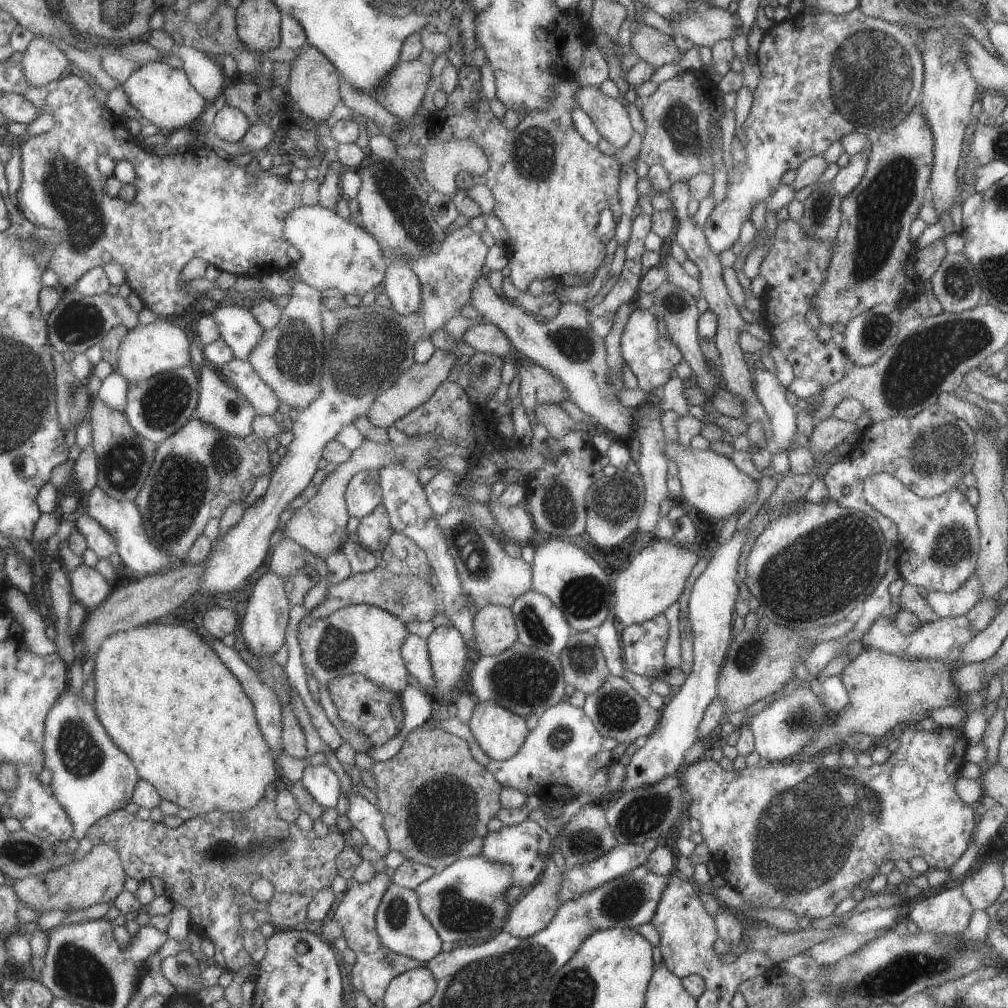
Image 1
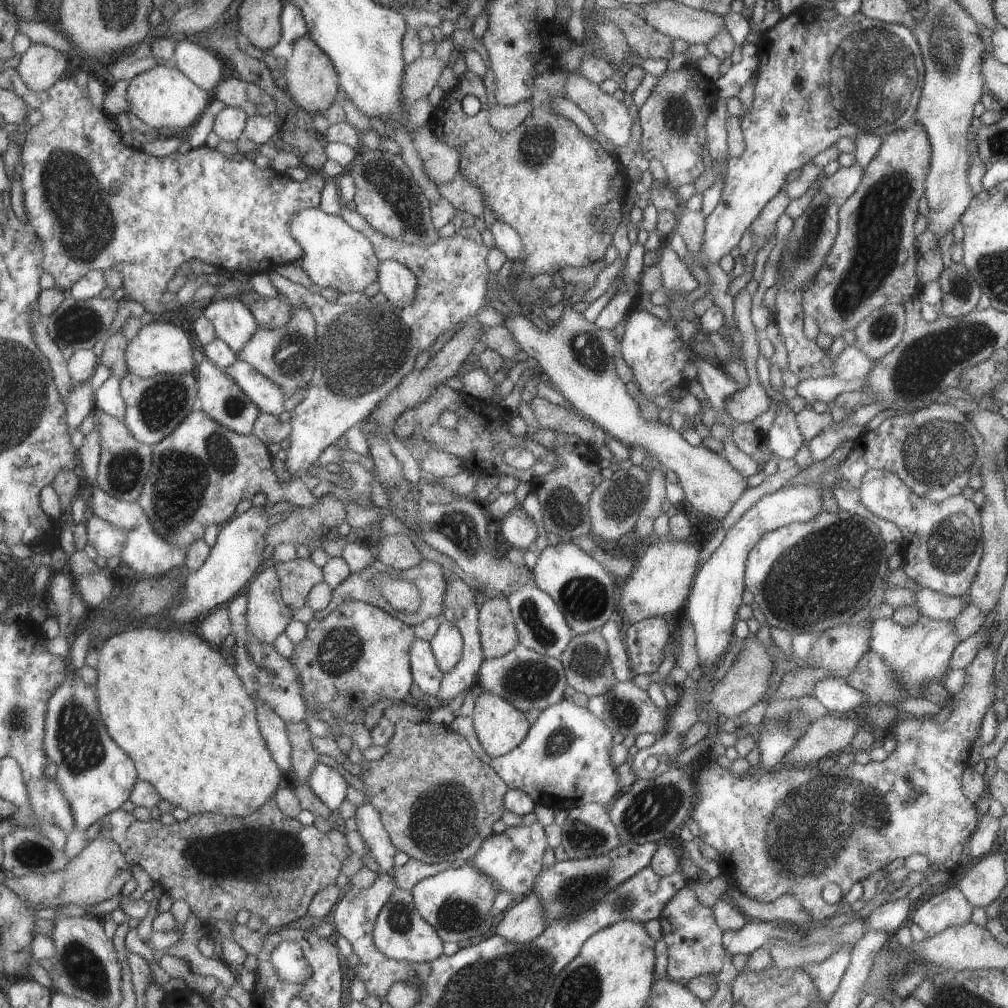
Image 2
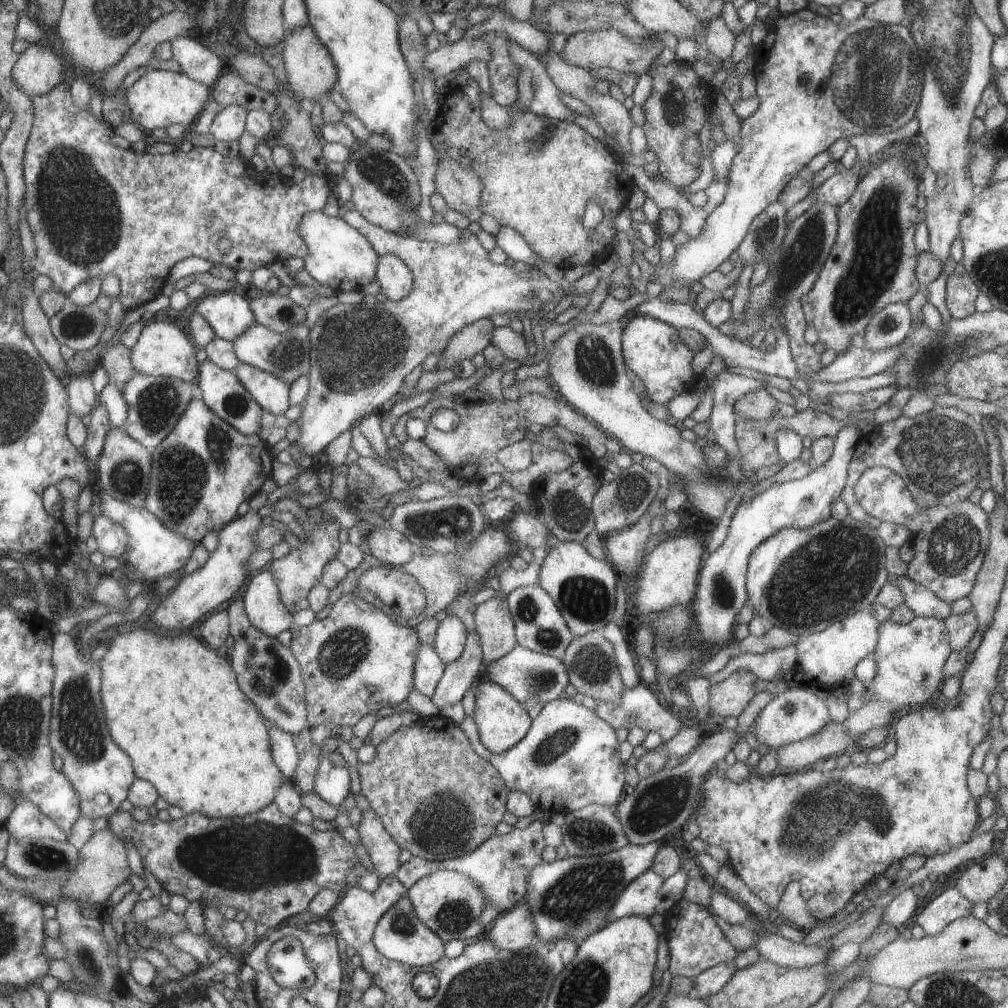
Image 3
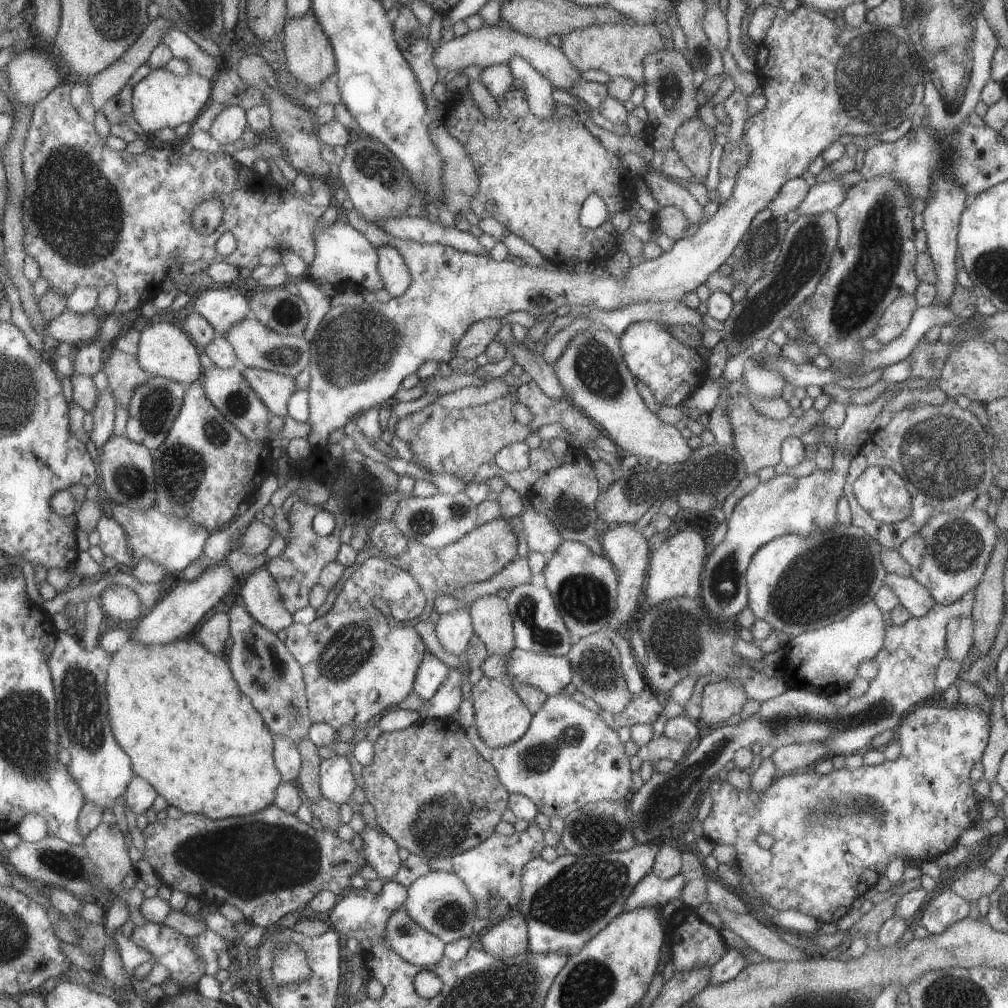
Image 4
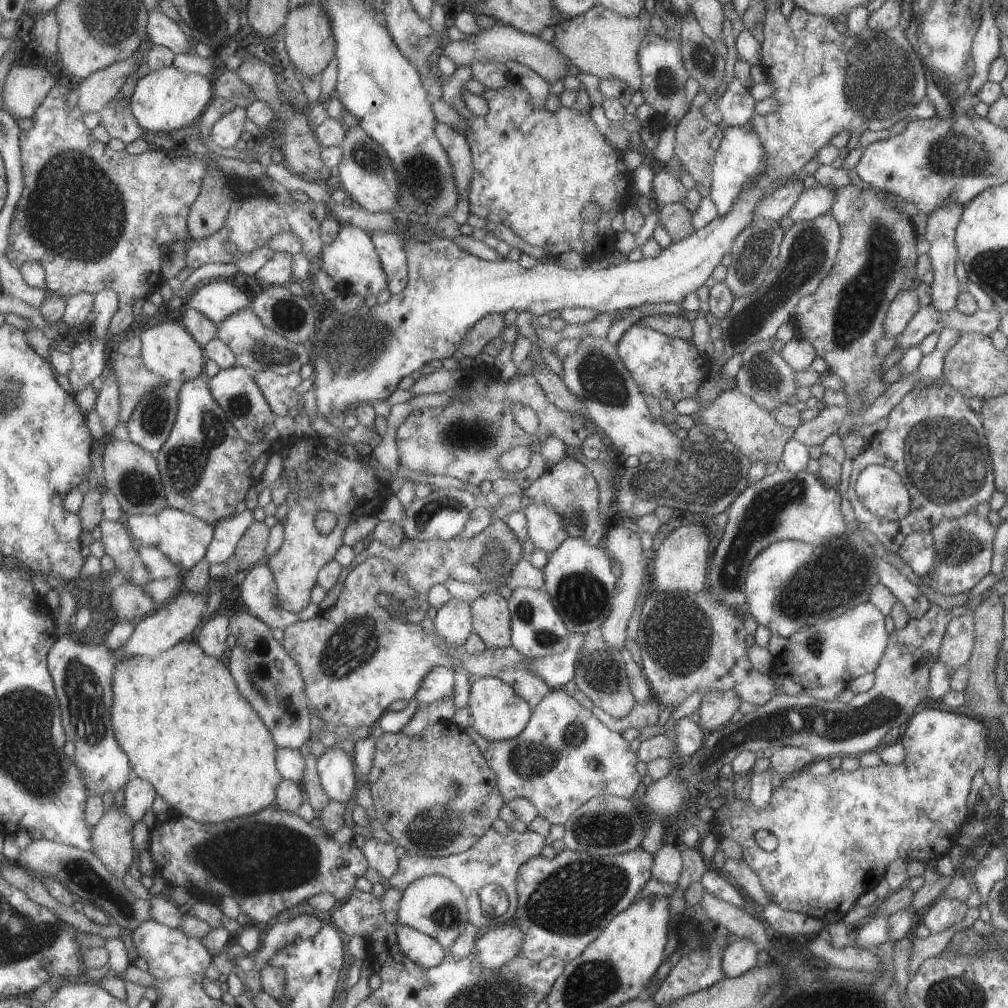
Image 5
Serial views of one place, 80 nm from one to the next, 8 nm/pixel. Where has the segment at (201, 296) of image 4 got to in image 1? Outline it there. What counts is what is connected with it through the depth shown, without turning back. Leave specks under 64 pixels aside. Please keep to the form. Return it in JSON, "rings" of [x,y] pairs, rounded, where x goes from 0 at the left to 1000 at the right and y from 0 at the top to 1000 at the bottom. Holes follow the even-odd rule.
{"rings":[[[222,300],[207,313],[213,317],[218,336],[227,343],[233,356],[245,358],[253,341],[261,331],[261,325],[254,320],[246,308]]]}

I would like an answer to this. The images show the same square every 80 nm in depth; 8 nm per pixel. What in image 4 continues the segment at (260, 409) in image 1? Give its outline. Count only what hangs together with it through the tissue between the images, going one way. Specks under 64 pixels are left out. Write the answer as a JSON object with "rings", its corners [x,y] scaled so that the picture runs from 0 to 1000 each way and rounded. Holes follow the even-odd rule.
{"rings":[[[236,362],[236,366],[269,412],[285,412],[285,397],[293,387],[292,375],[240,362]]]}

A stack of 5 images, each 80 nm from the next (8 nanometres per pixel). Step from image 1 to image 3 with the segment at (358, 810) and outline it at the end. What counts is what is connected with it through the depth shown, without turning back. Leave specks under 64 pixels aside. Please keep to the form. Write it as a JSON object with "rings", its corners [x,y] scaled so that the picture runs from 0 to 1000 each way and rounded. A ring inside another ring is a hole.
{"rings":[[[370,804],[358,807],[359,812],[356,813],[355,819],[352,820],[356,826],[357,836],[364,844],[372,866],[376,870],[389,869],[397,859],[395,855],[396,839],[380,822]]]}

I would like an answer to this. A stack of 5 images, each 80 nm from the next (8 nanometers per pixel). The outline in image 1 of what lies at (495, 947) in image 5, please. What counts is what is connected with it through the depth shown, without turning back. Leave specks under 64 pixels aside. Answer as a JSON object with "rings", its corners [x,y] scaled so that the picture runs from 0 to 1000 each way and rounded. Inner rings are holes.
{"rings":[[[545,850],[534,874],[506,900],[499,924],[507,930],[519,932],[539,923],[556,899],[553,891],[555,879],[557,864]]]}

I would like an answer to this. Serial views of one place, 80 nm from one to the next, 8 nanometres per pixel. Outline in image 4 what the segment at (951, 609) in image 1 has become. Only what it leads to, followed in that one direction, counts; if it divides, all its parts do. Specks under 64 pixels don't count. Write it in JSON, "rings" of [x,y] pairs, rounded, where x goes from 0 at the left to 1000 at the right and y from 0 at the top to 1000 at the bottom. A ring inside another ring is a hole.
{"rings":[[[878,567],[876,580],[884,583],[891,598],[901,606],[903,612],[914,612],[929,598],[920,585],[916,584],[904,571],[894,572],[886,567]]]}

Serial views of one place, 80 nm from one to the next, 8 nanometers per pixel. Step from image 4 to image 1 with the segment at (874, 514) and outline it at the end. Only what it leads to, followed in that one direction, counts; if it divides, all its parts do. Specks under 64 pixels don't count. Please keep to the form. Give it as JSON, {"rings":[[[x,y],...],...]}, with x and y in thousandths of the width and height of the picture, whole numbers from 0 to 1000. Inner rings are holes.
{"rings":[[[878,468],[856,474],[854,486],[860,501],[875,513],[886,518],[891,525],[891,534],[888,539],[891,554],[888,562],[899,580],[907,580],[913,586],[943,588],[959,577],[959,573],[968,565],[972,531],[968,520],[967,502],[963,501],[953,488],[950,488],[948,484],[943,484],[941,488],[936,488],[928,494],[912,494],[888,472]]]}

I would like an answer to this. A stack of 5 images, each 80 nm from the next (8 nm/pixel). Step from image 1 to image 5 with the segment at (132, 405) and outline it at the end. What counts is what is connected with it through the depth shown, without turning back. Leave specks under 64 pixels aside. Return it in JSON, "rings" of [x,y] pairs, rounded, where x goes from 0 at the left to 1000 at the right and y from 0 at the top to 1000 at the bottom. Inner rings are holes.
{"rings":[[[165,379],[140,393],[125,419],[128,438],[151,451],[161,445],[173,424],[176,410],[175,385],[176,382]]]}

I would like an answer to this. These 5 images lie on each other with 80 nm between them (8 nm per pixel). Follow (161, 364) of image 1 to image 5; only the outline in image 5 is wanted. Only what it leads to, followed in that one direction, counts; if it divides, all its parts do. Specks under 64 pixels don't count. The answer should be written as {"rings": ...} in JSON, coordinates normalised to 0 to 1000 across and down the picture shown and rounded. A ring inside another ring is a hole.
{"rings":[[[176,318],[160,319],[137,331],[140,339],[138,354],[142,363],[152,371],[164,375],[165,379],[178,382],[184,377],[196,375],[202,370],[202,349],[200,344],[191,337],[191,333]]]}

